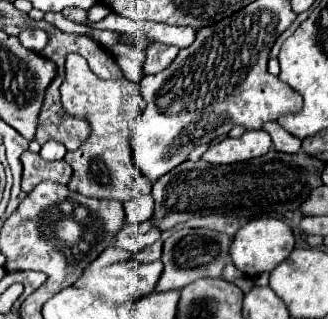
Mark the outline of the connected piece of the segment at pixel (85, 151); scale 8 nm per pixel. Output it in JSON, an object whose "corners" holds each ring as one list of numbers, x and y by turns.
{"corners":[[69,54,67,62,65,62,65,82,61,84,61,104,65,108,65,112,69,116,81,116,89,122,91,126,91,134,87,138,87,142,81,144,79,150,75,152,67,152,65,154,65,162,71,164,73,168,73,176,67,182,67,188,73,192,79,192,83,196,91,196,91,198,113,198,113,200,121,200,125,202,127,198,139,198,143,194,151,192,151,182,147,182,147,178,143,178,131,164,131,146,129,146,129,122,139,116,143,112,143,98,139,94,139,84,131,82,127,78,119,78,119,80,103,80,97,78,91,68,87,66,85,58,79,54]]}

